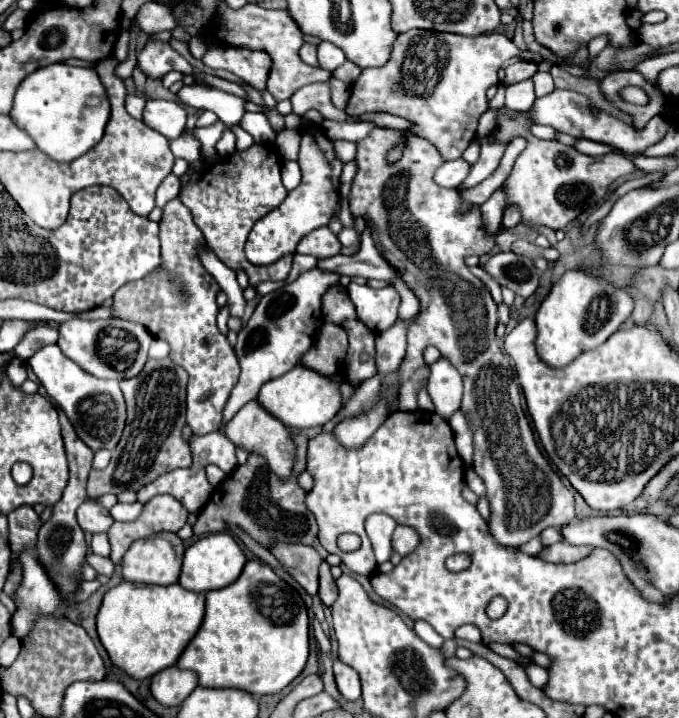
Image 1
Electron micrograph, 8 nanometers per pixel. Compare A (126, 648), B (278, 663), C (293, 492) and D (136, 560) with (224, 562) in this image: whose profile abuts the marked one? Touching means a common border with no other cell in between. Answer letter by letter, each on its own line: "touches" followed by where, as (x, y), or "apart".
A: touches (189, 589)
B: touches (231, 582)
C: touches (213, 532)
D: touches (181, 565)

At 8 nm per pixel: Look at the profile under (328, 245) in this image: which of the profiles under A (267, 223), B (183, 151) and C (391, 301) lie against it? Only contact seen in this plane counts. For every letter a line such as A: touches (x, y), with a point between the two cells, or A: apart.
A: touches (308, 233)
B: apart
C: apart

